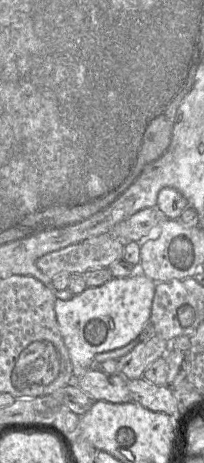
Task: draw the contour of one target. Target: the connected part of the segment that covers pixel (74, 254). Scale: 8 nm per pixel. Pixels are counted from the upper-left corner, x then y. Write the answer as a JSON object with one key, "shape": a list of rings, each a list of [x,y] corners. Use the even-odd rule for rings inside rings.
{"shape":[[[110,235],[90,237],[42,256],[37,260],[37,267],[50,280],[59,273],[83,274],[108,268],[113,262],[123,260],[124,244]]]}

